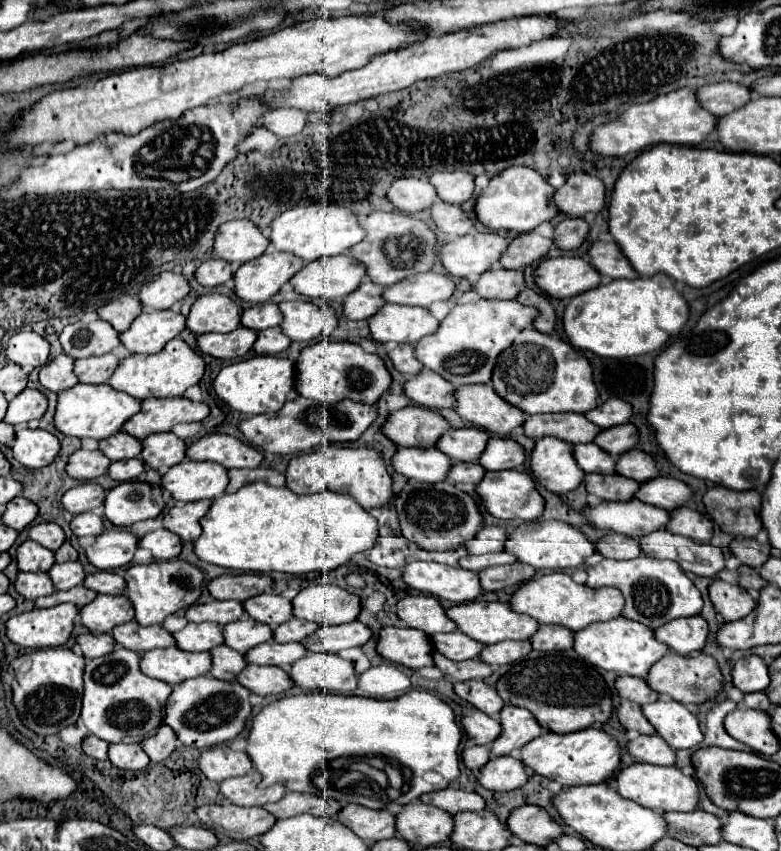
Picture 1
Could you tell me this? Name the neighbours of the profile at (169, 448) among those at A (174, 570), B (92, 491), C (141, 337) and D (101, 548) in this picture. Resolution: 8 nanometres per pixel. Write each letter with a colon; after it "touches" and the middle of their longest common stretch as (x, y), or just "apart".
A: apart
B: apart
C: apart
D: apart

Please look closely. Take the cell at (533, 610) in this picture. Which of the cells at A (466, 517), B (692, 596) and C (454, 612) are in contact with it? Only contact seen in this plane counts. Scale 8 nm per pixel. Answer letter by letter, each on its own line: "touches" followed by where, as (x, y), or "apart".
A: apart
B: touches (610, 586)
C: touches (523, 613)

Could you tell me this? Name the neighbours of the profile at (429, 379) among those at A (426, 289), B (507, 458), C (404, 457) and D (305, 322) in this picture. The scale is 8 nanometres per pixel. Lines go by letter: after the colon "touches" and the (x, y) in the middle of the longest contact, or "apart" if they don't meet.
A: apart
B: apart
C: apart
D: apart

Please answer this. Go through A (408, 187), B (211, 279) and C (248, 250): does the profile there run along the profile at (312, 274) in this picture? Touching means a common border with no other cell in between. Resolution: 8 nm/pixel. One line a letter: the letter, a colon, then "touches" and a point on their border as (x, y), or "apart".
A: apart
B: apart
C: apart

